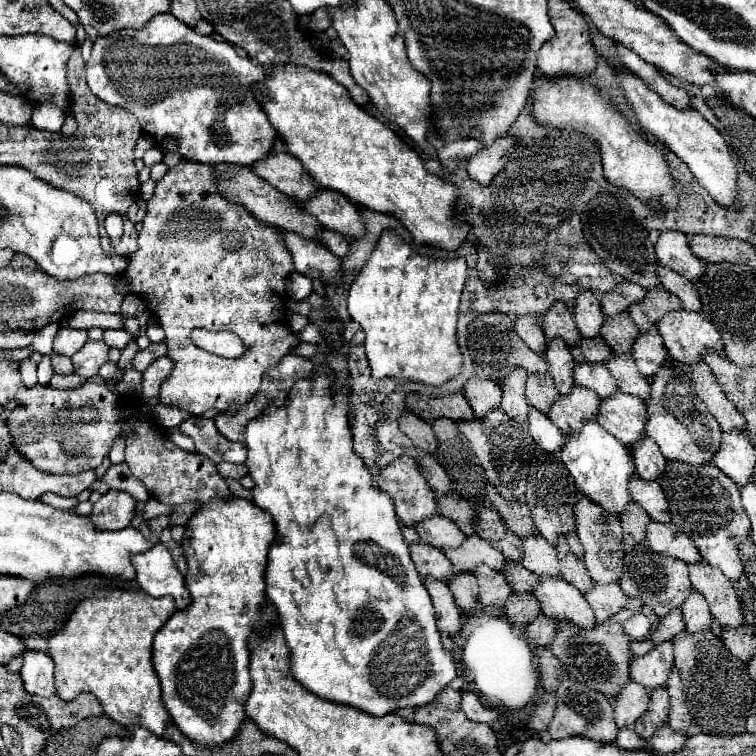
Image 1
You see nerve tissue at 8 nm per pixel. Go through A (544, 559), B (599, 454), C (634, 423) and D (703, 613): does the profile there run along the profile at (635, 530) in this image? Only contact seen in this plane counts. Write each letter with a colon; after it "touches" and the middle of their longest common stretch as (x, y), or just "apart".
A: apart
B: touches (625, 510)
C: apart
D: apart

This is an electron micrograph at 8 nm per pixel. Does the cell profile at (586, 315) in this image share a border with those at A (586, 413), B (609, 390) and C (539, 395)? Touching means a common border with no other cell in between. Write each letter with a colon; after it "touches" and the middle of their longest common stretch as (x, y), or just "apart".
A: apart
B: apart
C: apart

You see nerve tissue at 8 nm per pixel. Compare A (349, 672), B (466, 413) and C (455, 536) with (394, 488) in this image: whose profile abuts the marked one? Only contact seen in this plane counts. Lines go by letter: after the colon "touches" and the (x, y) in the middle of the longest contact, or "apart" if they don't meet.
A: touches (389, 497)
B: apart
C: touches (426, 520)

